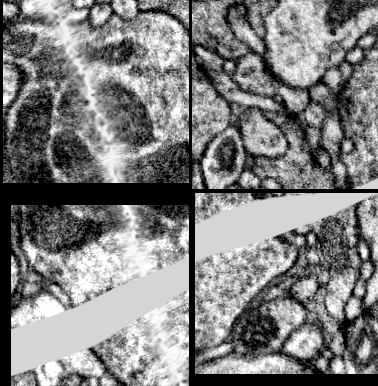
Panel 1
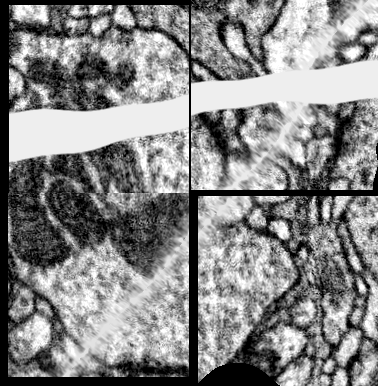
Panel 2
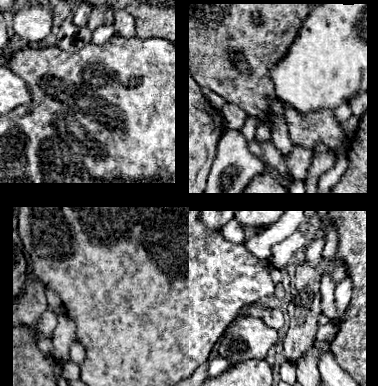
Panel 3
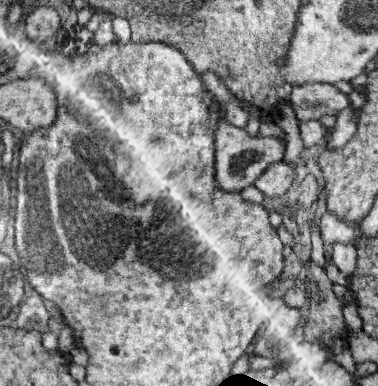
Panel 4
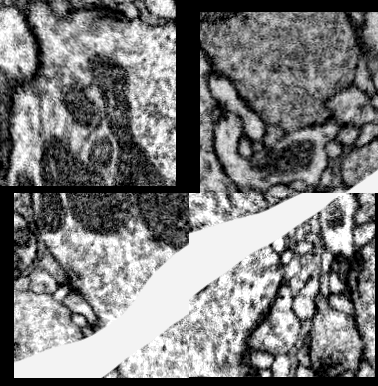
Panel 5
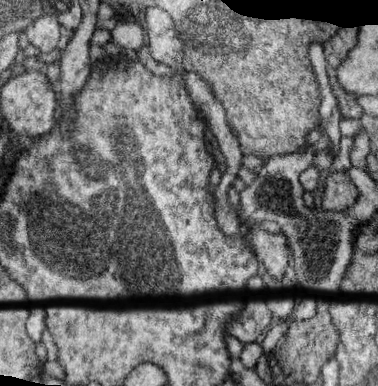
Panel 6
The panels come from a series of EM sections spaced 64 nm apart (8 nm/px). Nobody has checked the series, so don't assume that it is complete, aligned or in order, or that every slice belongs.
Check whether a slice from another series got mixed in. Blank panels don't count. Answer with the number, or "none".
none

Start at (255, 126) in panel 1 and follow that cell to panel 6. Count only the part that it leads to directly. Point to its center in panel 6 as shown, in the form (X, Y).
(271, 249)

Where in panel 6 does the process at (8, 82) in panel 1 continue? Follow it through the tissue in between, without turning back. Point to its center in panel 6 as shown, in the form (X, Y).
(28, 102)

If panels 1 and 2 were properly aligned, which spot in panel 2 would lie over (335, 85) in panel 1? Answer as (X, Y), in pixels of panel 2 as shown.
(333, 118)

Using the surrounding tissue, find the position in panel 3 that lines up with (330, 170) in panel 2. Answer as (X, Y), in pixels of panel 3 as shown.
(333, 184)

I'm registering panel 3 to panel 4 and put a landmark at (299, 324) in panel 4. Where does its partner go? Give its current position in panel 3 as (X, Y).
(279, 342)

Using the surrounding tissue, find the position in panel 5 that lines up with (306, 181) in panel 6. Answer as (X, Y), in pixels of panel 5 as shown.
(335, 150)

